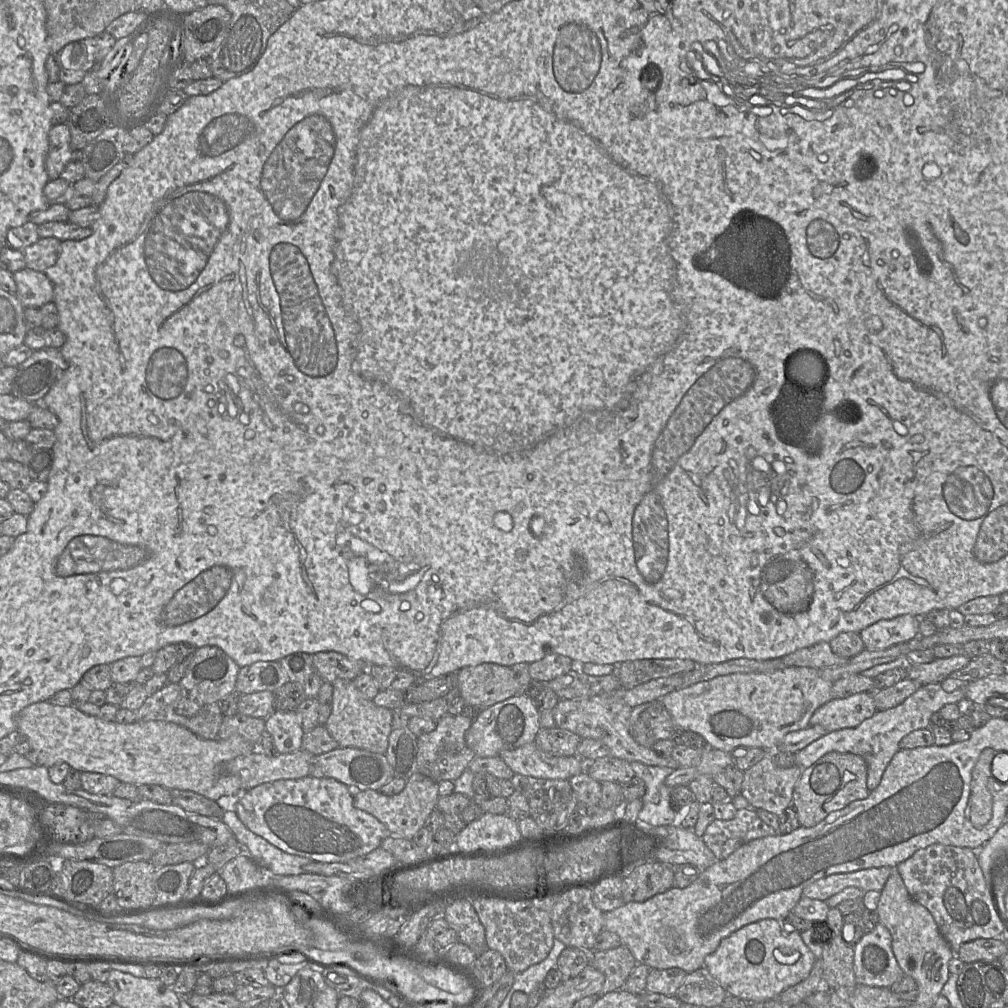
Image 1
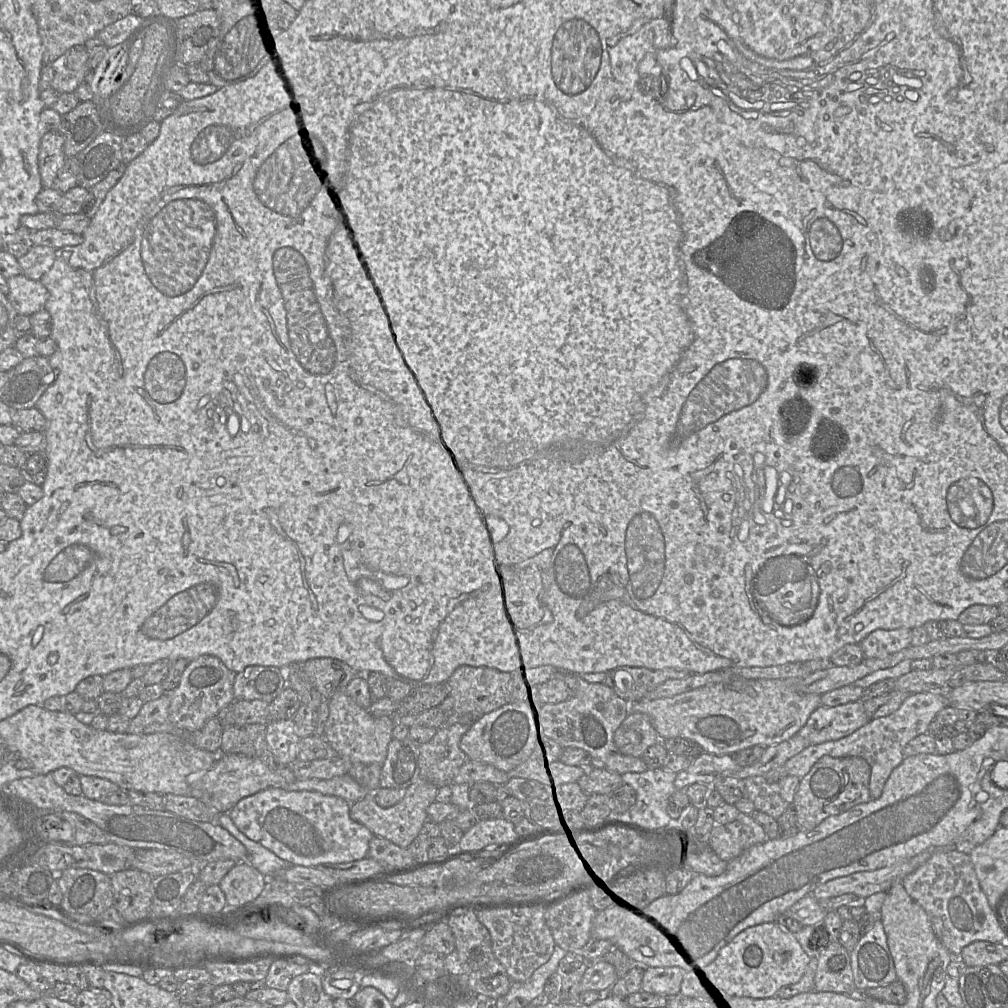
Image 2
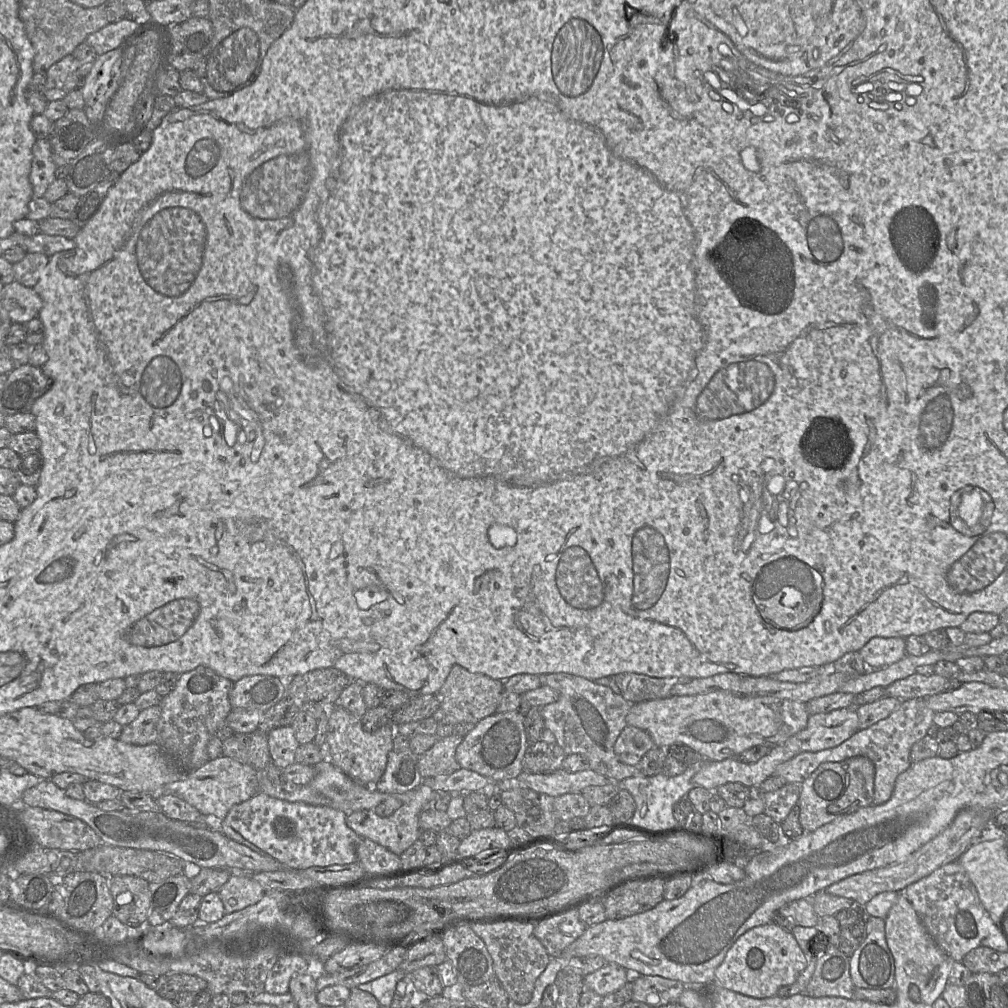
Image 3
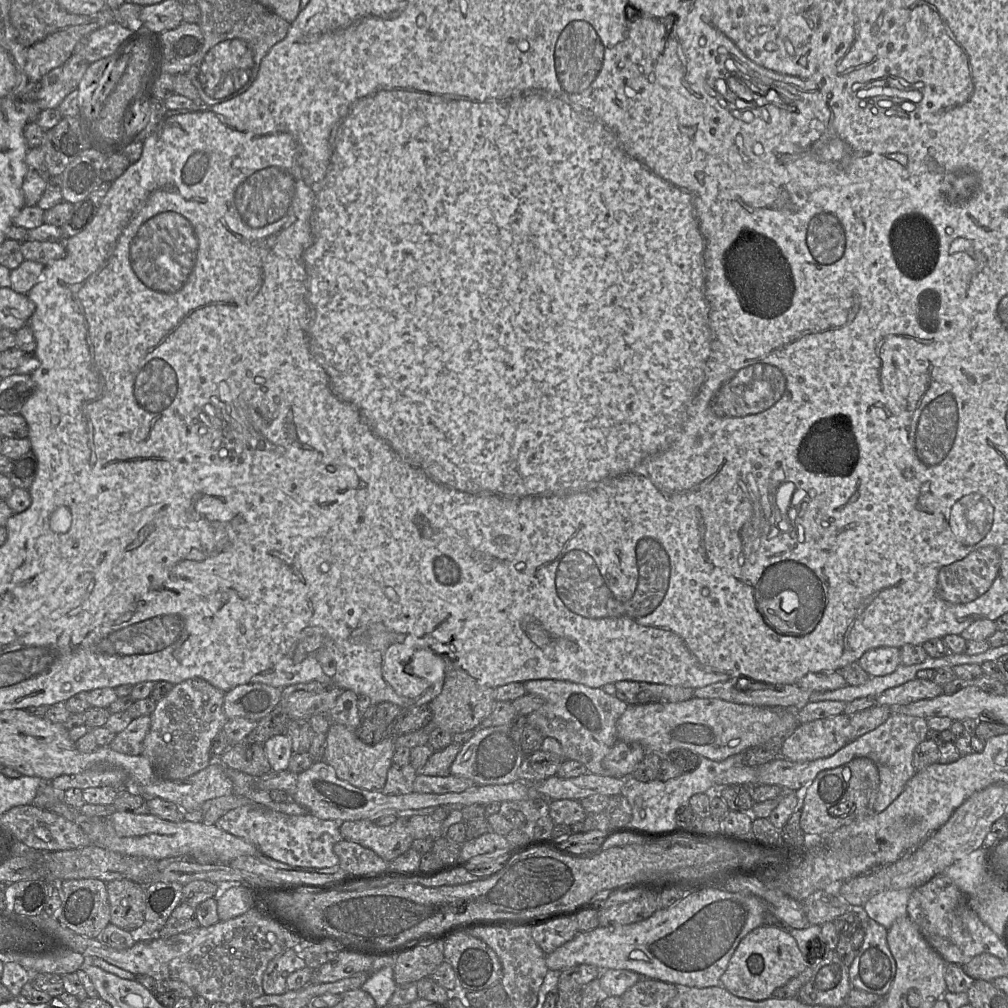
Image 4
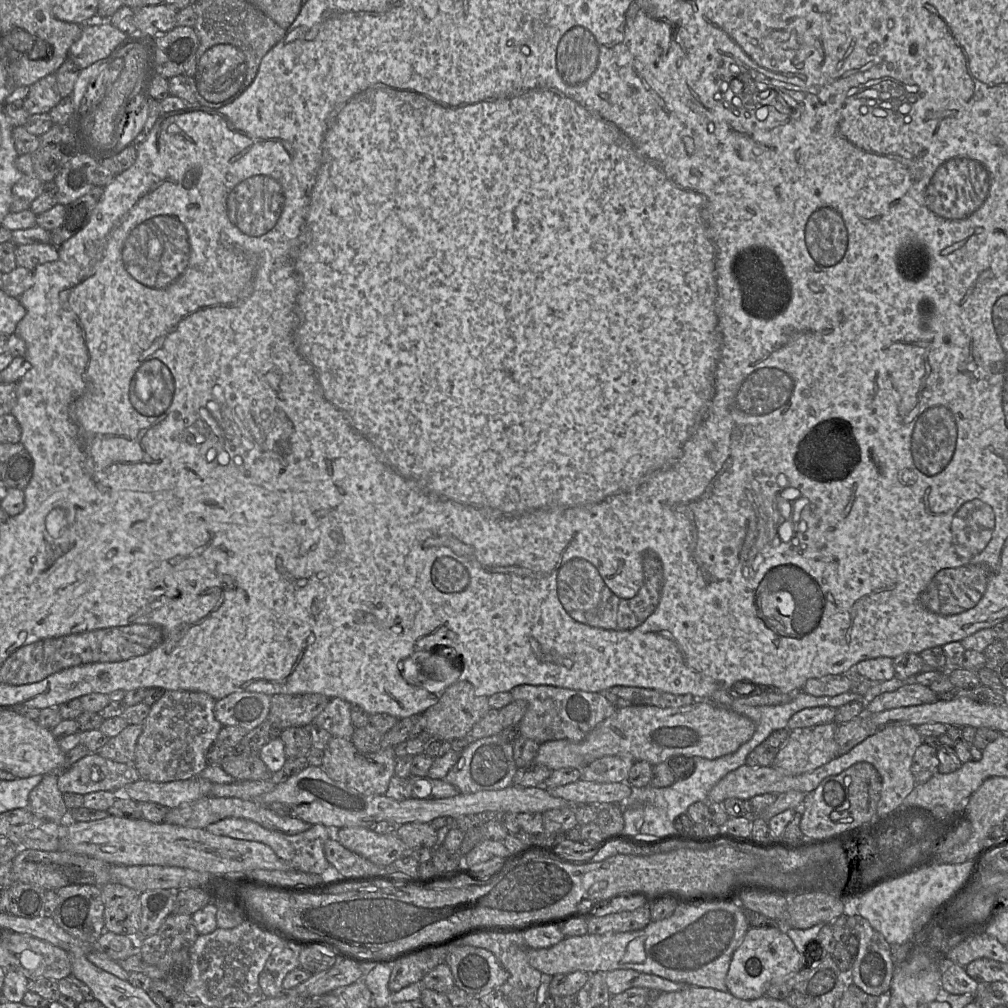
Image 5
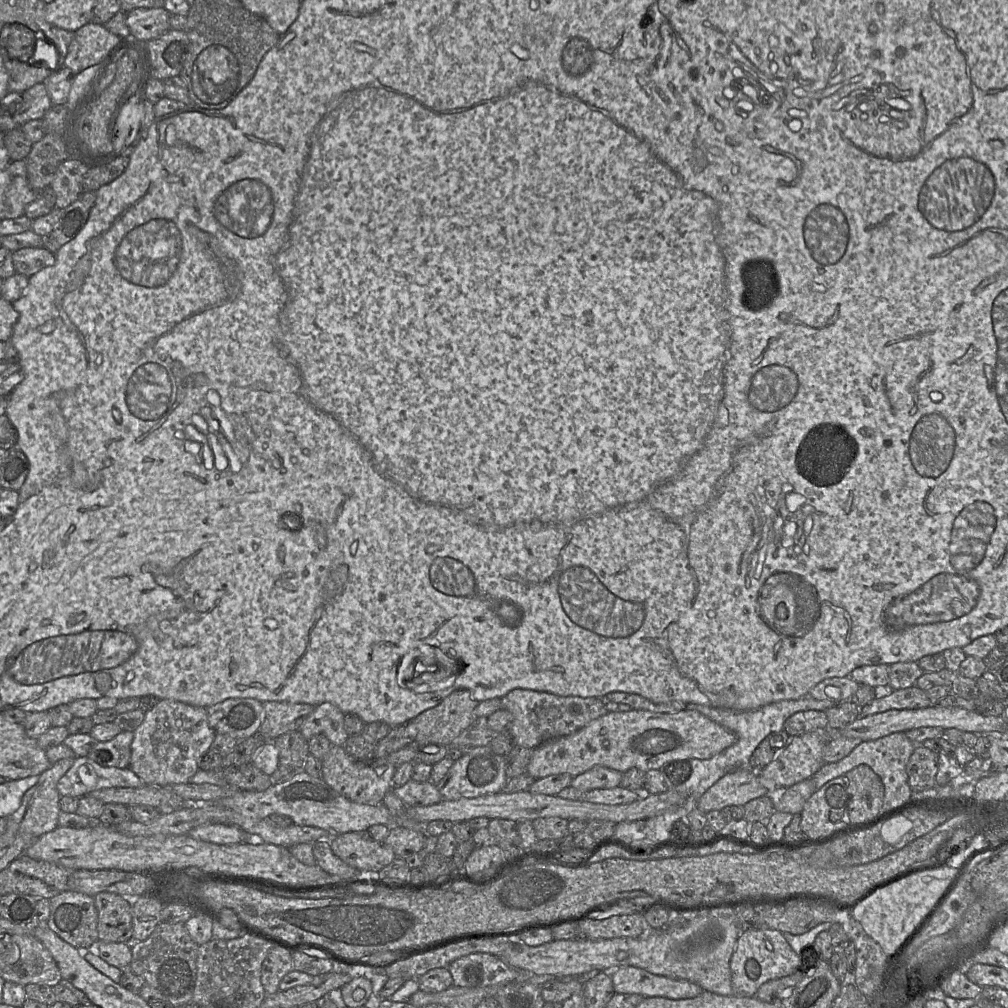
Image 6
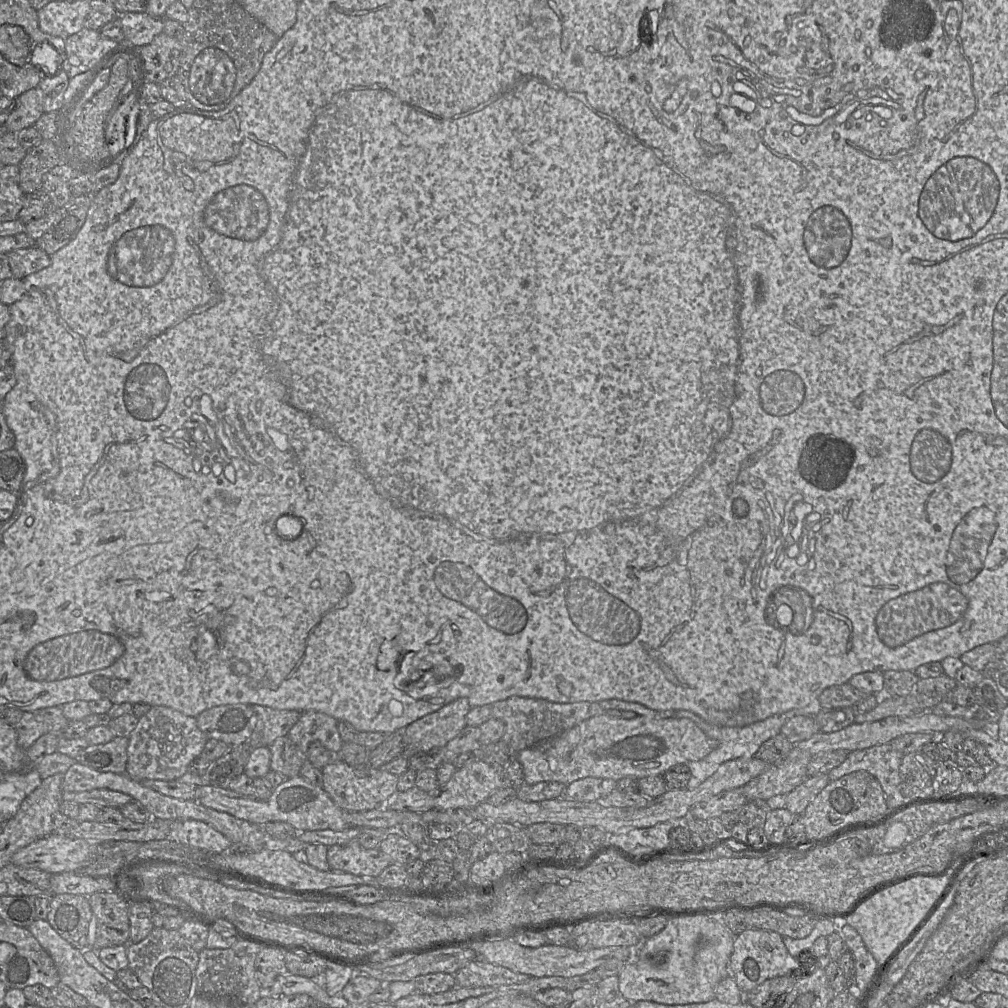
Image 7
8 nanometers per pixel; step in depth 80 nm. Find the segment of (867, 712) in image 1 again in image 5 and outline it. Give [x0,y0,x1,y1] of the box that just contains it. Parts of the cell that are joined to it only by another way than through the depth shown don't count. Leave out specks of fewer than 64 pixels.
[772,721,838,775]

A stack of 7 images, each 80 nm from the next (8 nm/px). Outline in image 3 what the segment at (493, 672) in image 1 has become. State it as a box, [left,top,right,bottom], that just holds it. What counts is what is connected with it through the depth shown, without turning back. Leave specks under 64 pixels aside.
[437,664,504,725]

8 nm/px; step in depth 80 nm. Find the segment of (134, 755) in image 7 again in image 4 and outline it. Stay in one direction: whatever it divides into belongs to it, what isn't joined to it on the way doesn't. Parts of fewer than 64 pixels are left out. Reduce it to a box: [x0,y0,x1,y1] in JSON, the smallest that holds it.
[142,678,227,780]

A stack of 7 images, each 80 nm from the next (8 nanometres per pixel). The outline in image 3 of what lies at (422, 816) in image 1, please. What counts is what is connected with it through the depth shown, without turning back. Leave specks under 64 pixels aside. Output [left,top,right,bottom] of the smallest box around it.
[346,783,436,856]

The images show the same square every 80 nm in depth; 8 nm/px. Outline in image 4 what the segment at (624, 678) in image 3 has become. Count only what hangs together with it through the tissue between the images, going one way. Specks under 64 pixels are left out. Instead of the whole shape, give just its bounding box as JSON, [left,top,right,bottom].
[614,680,694,704]

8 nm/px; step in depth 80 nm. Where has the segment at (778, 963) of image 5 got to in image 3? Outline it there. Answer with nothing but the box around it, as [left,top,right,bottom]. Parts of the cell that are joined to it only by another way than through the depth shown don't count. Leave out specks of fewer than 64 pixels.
[714,923,807,998]

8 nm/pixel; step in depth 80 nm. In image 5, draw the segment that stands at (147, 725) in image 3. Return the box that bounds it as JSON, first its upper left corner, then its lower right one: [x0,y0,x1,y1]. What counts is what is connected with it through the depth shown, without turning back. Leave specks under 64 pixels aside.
[95,724,142,765]

